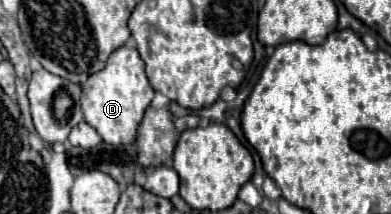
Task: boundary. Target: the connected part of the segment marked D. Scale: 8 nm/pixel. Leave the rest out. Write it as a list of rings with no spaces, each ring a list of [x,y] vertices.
[[[119,47],[107,59],[105,69],[91,75],[83,83],[81,93],[81,109],[85,115],[85,123],[89,123],[105,143],[123,145],[133,143],[137,135],[137,127],[143,119],[145,109],[151,105],[155,91],[145,77],[145,65],[135,47]]]

